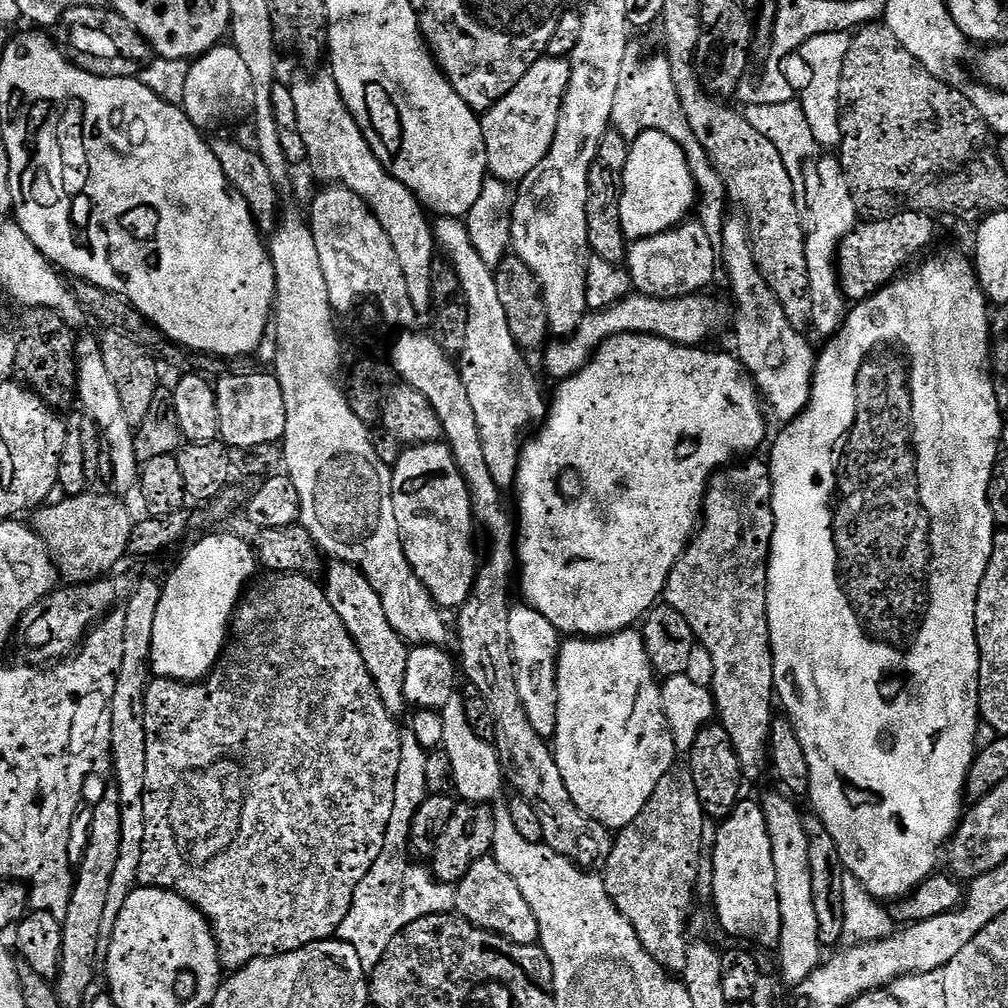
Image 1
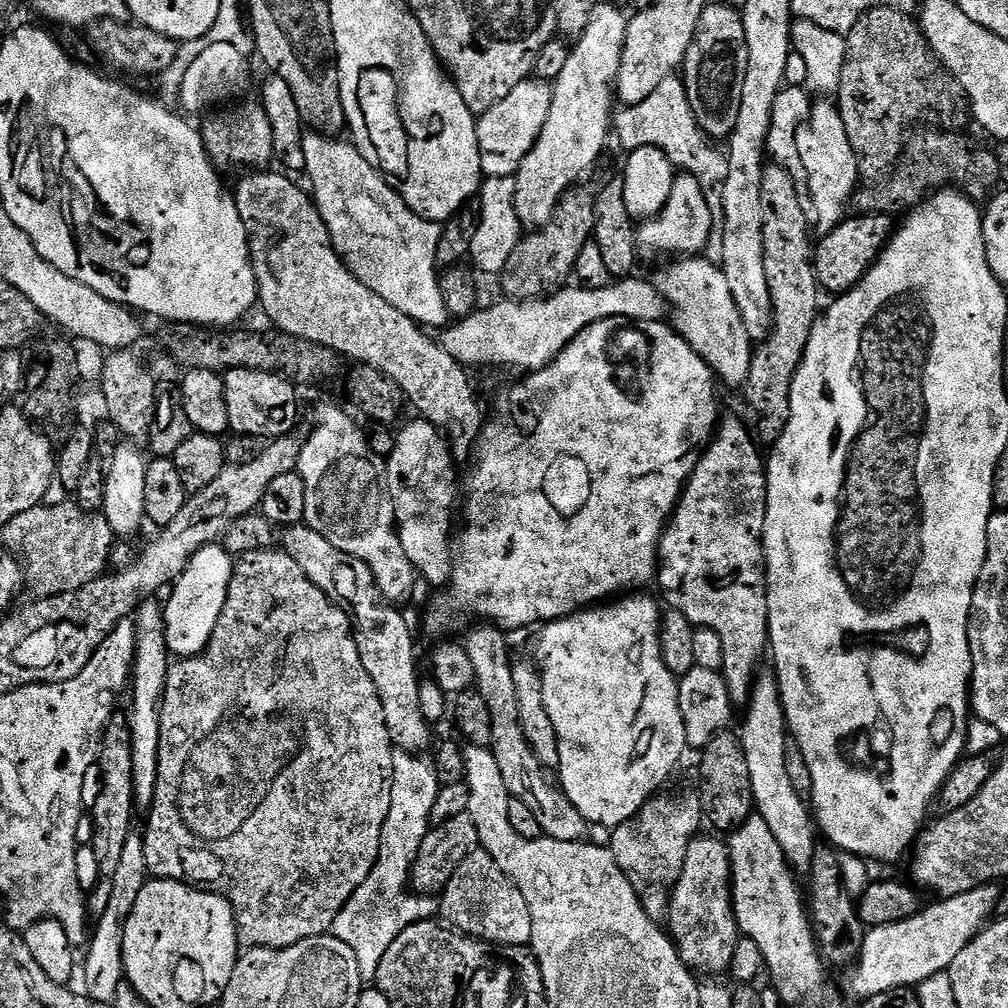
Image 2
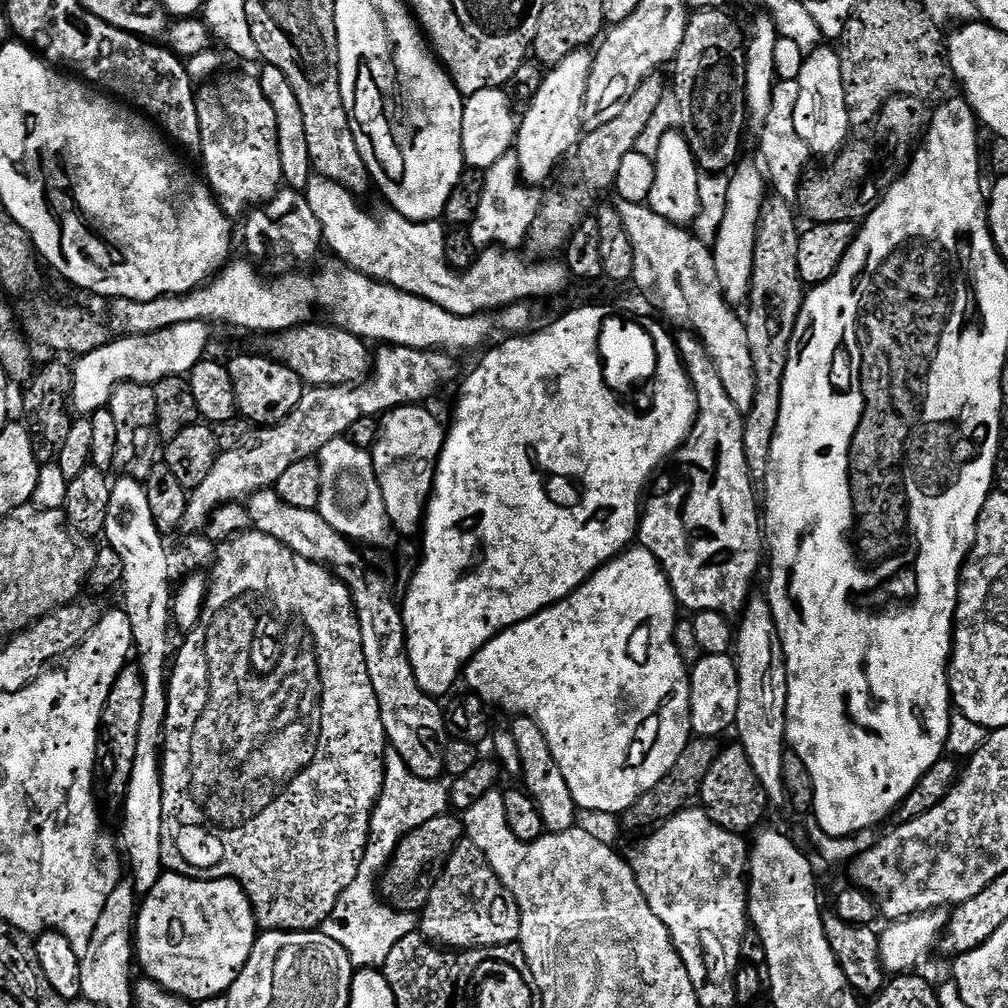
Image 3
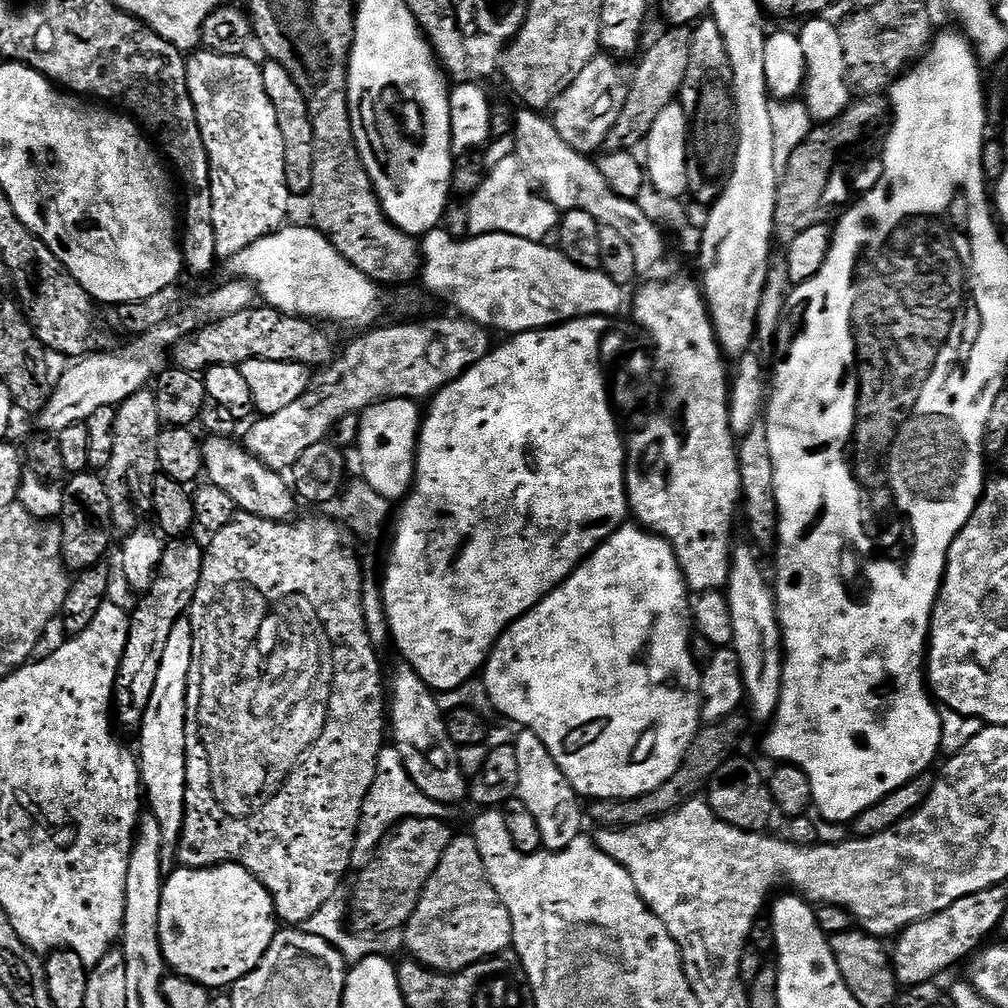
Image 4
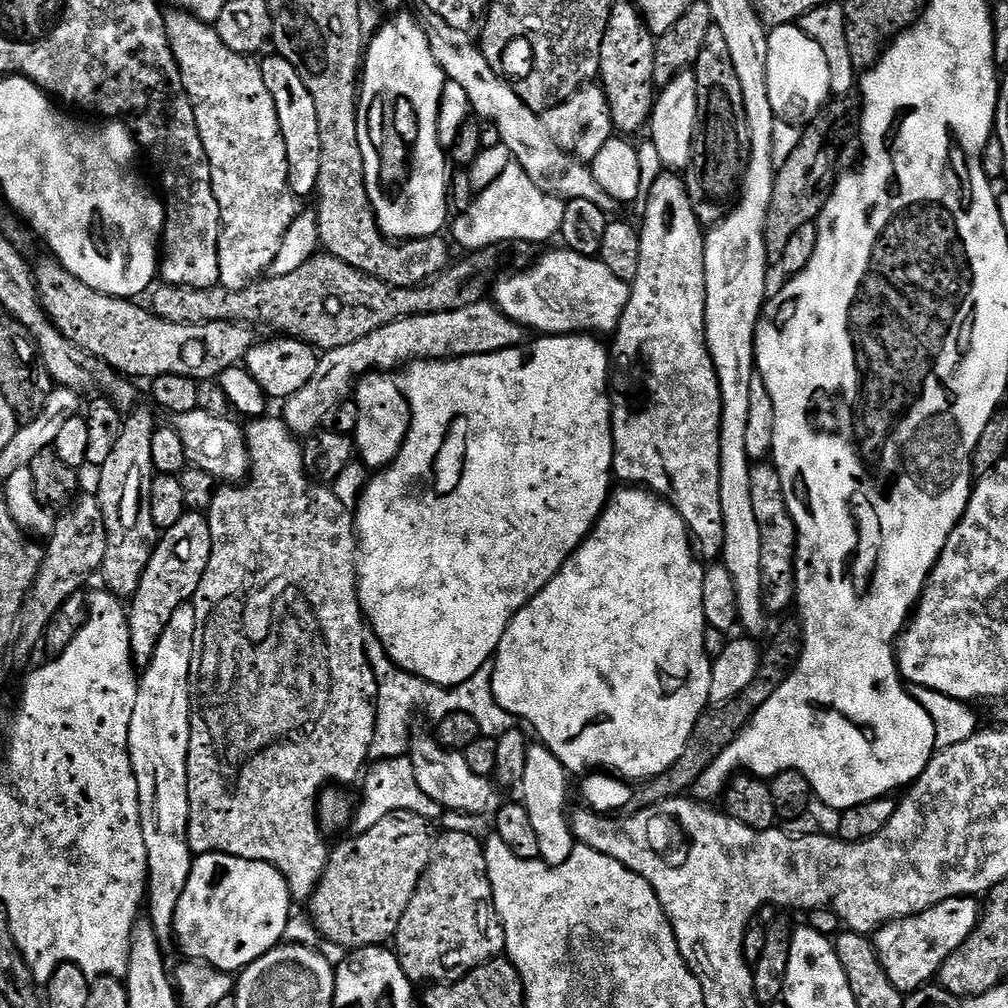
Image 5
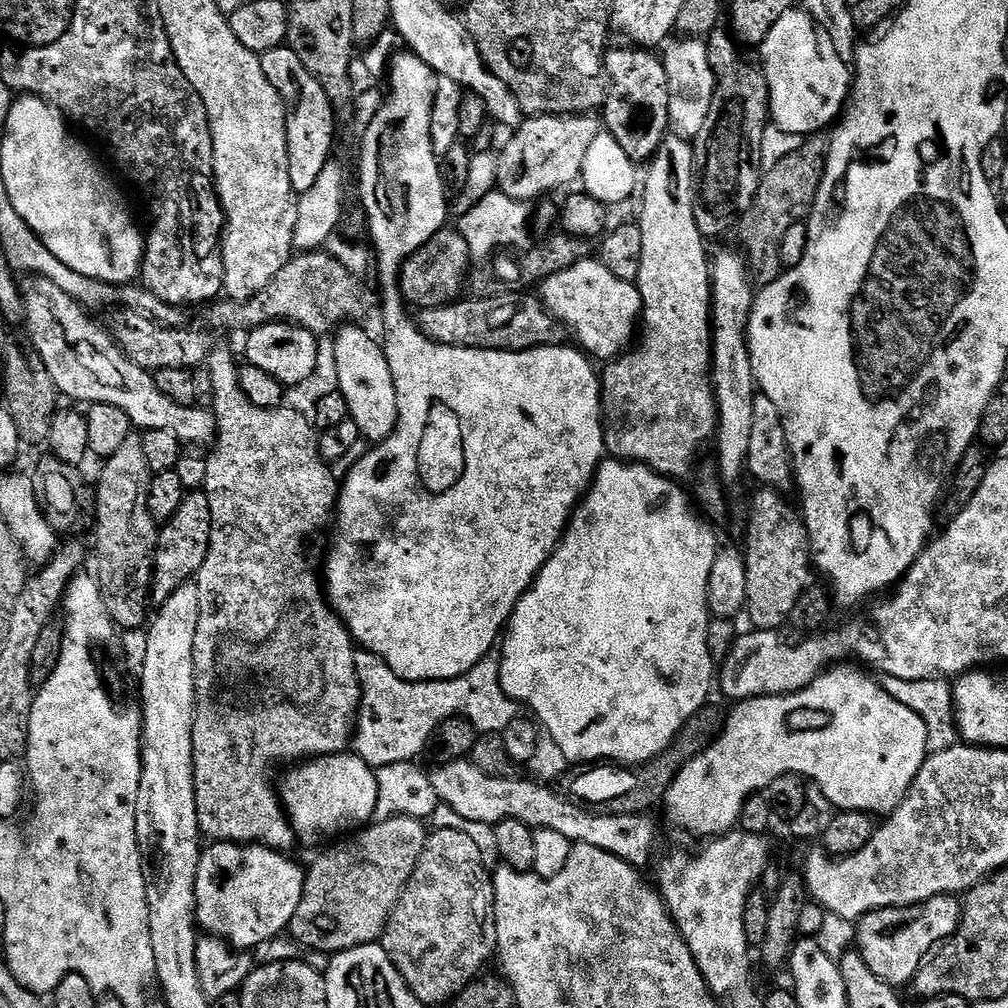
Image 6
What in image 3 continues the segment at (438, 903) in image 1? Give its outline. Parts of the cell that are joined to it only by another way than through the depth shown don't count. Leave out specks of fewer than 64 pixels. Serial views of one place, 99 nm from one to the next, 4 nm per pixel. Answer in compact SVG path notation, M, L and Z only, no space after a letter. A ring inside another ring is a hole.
M391 750L384 753L384 789L380 801L372 809L370 822L371 834L358 878L346 886L344 893L337 898L334 910L324 919L322 931L326 938L334 938L342 950L352 959L353 969L383 969L390 950L402 942L410 933L417 931L418 916L415 912L397 912L391 904L382 899L378 885L392 862L396 847L404 836L413 832L418 826L430 822L430 818L445 815L450 808L450 792L443 788L440 780L423 780L413 774L402 762L398 753Z

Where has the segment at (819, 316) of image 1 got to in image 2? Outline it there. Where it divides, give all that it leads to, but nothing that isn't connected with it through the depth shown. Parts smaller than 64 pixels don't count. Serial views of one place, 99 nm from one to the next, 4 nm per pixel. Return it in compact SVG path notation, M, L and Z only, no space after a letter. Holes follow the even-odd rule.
M820 98L811 105L806 126L801 127L796 136L808 194L814 202L815 213L818 214L814 228L820 234L837 228L846 219L847 212L844 211L848 204L850 208L850 201L858 190L856 183L861 183L862 180L850 138L846 138L846 126L842 126L840 109L828 100L831 99Z

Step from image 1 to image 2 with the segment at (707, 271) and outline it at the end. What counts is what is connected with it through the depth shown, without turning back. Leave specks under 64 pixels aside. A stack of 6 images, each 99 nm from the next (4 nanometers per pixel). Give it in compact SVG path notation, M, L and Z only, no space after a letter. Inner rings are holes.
M680 174L673 179L670 196L665 206L655 218L649 218L639 225L636 242L641 249L653 248L656 252L677 252L680 258L692 258L708 244L714 234L712 214L707 208L707 200L702 189L692 176Z

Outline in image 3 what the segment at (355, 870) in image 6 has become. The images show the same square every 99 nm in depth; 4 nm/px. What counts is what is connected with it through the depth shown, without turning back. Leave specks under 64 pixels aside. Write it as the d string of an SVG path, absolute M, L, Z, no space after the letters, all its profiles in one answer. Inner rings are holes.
M452 814L430 818L410 834L400 840L392 862L382 877L382 896L397 912L423 913L426 902L434 890L437 880L444 873L444 867L452 856L452 851L465 839L464 825Z

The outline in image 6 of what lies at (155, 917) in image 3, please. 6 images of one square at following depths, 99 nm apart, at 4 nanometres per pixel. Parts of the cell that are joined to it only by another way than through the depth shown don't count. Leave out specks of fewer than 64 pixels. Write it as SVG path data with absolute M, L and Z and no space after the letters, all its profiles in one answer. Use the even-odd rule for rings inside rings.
M223 842L213 843L205 847L200 854L200 865L198 866L198 878L196 879L196 923L209 936L219 936L221 940L228 941L237 950L256 950L267 945L268 941L281 935L287 929L288 924L294 918L298 902L304 893L305 869L299 868L291 859L291 855L283 852L276 852L272 848L265 848L263 844L226 844Z

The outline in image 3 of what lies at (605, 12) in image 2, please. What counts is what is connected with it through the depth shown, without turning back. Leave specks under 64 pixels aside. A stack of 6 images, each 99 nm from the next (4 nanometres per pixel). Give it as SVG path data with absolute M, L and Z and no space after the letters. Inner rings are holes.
M588 50L570 54L545 75L538 94L535 94L533 100L523 109L524 116L522 112L514 155L520 163L520 179L525 184L540 186L536 184L546 183L551 178L556 163L564 155L567 157L580 143L581 135L585 131L584 103L593 61L593 53Z

